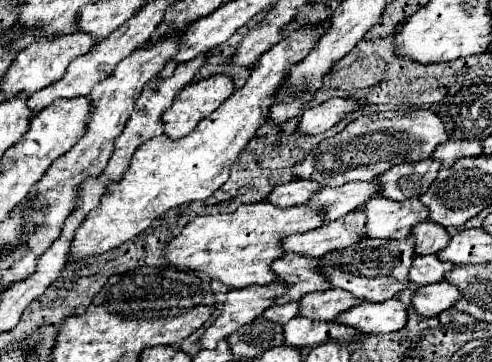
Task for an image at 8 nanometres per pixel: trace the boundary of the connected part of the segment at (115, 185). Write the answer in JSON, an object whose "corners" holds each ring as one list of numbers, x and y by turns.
{"corners":[[329,22,311,30,297,30,295,34,273,46,267,54,259,58,245,86,235,90,213,114,201,120,189,136,181,140,171,140,165,134,161,134,141,144,135,150,127,172,117,182,111,182,105,188,99,208,87,214,83,224,75,230,67,262,109,252,111,248,117,248,119,244,147,230,153,224,153,220,165,214,169,208,189,204,193,200,205,200,221,184,225,184,229,178,231,164,253,138,255,130,265,122,269,106,275,100,275,90,287,78,289,68,301,62,311,52,319,36,327,28]]}

